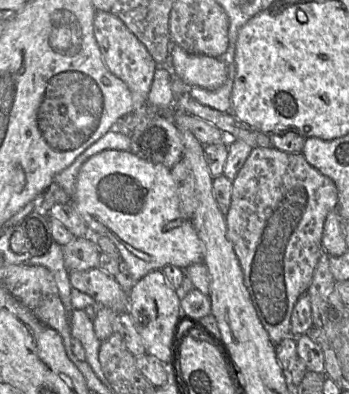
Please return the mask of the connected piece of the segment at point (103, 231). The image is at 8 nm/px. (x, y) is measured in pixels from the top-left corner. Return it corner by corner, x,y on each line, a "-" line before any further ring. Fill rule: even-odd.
103,150
82,164
71,203
91,231
91,236
100,234
112,240
119,251
122,269
134,282
153,270
162,270
167,265
186,269
194,263
204,263
203,243
192,220
182,218
171,169
163,164
142,159
129,150

